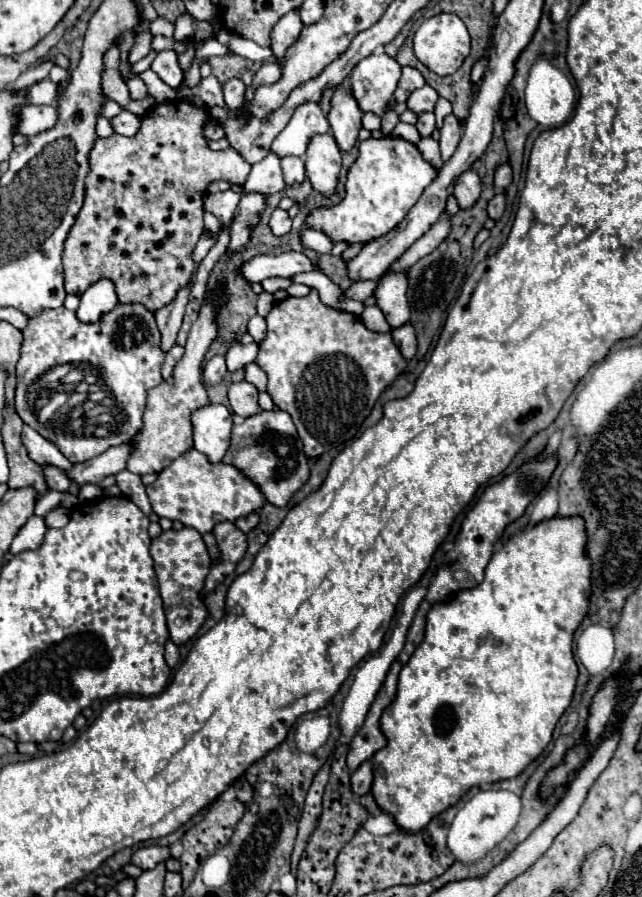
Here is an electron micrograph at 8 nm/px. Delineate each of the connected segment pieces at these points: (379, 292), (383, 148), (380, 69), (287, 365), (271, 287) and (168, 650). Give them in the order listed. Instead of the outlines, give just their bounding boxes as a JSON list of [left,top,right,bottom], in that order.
[[374,272,410,330],[306,136,438,244],[350,52,400,116],[256,290,406,458],[262,278,292,292],[165,639,180,669]]

